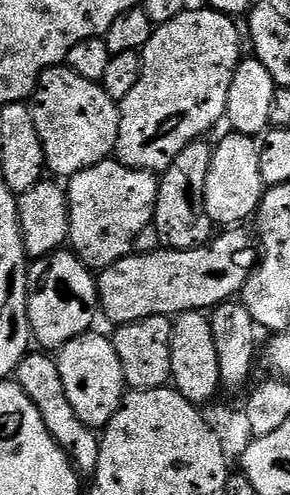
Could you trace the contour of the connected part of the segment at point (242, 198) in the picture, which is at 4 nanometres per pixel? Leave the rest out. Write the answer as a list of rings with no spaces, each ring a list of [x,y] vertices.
[[[233,130],[227,131],[227,136],[219,144],[213,145],[214,153],[212,162],[208,166],[208,178],[204,182],[204,206],[208,210],[208,218],[216,226],[242,226],[246,219],[253,217],[257,213],[264,185],[260,174],[260,147],[259,141],[252,136],[245,136]]]

